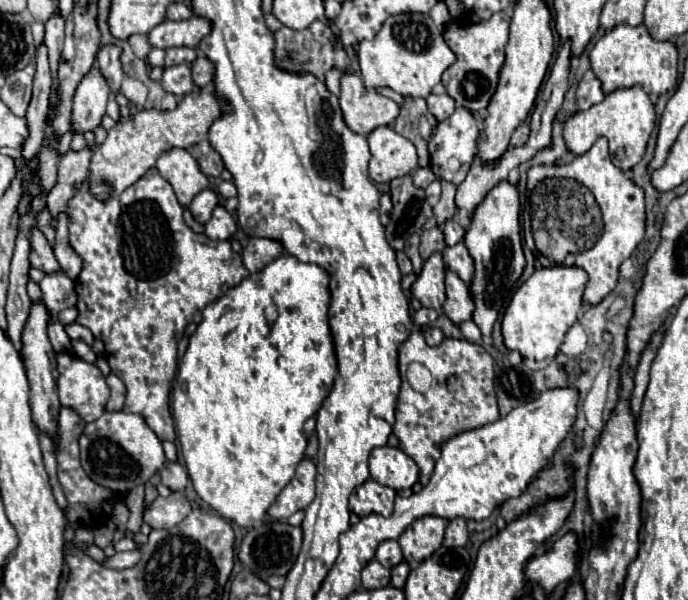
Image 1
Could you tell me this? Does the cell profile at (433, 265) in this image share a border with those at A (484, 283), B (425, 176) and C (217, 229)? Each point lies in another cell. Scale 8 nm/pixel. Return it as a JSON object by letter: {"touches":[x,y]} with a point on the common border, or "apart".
{"A":"apart","B":"apart","C":"apart"}

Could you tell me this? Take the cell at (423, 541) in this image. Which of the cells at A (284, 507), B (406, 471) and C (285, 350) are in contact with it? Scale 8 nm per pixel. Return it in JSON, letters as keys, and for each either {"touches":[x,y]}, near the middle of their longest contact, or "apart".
{"A":"apart","B":"apart","C":"apart"}

